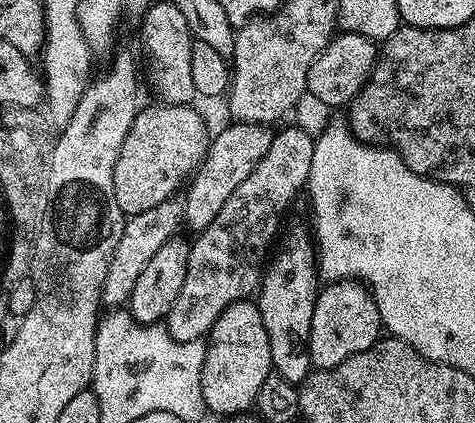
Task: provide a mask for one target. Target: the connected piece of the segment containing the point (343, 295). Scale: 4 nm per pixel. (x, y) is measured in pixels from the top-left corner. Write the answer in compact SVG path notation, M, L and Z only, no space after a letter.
M358 279L327 283L313 305L313 325L309 337L311 366L321 371L331 371L341 365L341 361L378 343L384 331L381 313L377 313L377 301L373 301L366 283Z

